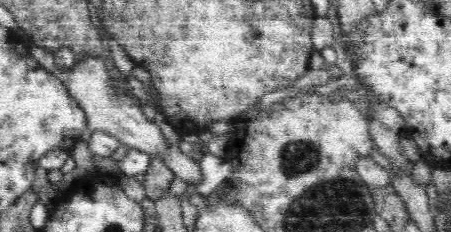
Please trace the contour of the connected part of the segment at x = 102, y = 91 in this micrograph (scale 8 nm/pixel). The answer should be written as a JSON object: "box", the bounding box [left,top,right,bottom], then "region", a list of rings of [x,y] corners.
{"box":[30,46,203,185],"region":[[[36,46],[31,49],[30,53],[39,60],[43,67],[49,67],[51,71],[57,72],[59,79],[64,81],[70,94],[85,112],[88,131],[105,130],[117,139],[121,146],[126,145],[130,149],[139,150],[150,157],[159,158],[159,161],[163,162],[163,165],[171,171],[174,177],[181,179],[182,182],[197,185],[203,181],[203,168],[199,160],[197,161],[183,153],[177,143],[170,143],[170,139],[166,138],[161,124],[155,120],[147,119],[141,111],[139,103],[135,103],[131,98],[119,100],[115,96],[113,89],[109,87],[110,79],[105,65],[105,57],[98,55],[98,53],[81,56],[75,67],[67,72],[61,72],[56,71],[55,66],[53,66],[52,52]]]}

